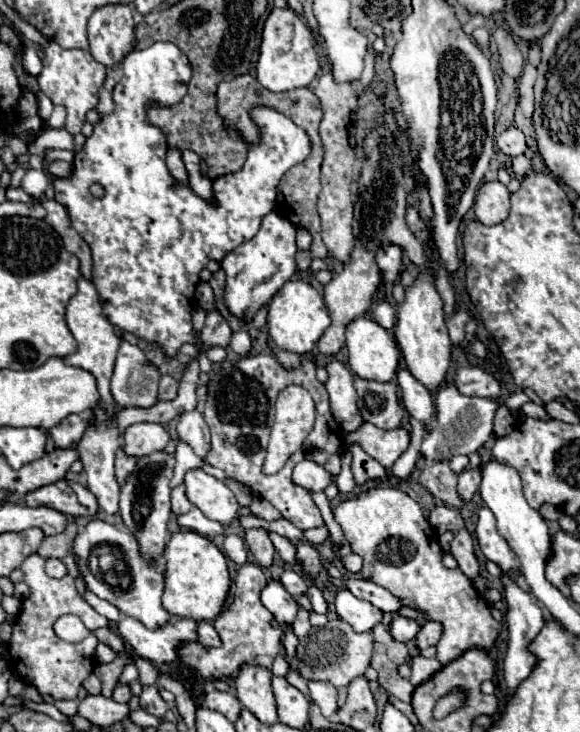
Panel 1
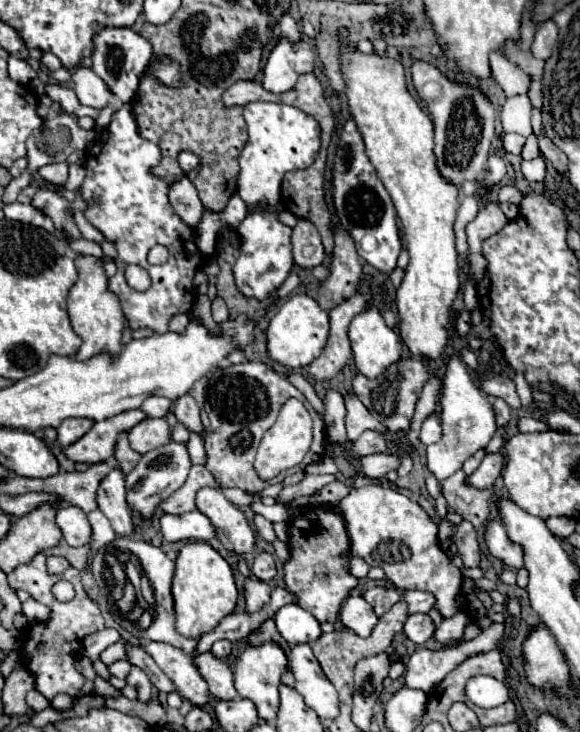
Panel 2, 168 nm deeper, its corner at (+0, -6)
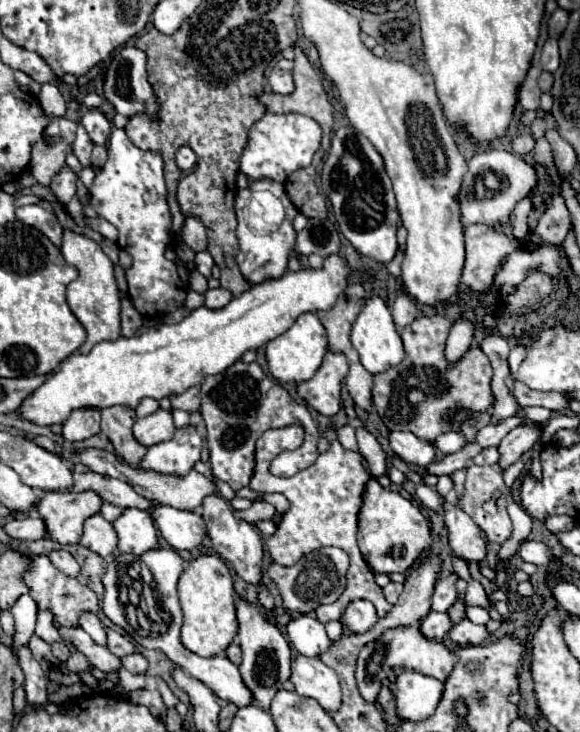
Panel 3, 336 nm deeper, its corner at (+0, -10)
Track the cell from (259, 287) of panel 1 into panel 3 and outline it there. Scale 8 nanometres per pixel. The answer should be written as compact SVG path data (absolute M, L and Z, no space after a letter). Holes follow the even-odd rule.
M271 178L249 182L249 186L245 190L239 190L235 198L235 212L239 222L235 232L239 240L237 264L251 284L263 282L265 278L279 278L285 272L289 252L295 246L293 218L287 216L283 200L271 192L271 184L277 186L279 182L271 182Z

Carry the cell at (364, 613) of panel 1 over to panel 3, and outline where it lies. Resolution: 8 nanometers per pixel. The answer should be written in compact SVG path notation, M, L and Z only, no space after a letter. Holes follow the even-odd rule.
M353 600L343 614L343 622L347 624L347 628L357 634L371 630L371 626L375 626L377 620L379 618L375 606L369 600Z

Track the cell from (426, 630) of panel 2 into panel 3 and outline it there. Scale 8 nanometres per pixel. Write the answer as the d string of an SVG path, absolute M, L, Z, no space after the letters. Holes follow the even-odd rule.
M429 612L429 616L425 620L421 620L421 632L427 638L437 640L437 642L445 640L451 626L453 626L453 622L447 612Z

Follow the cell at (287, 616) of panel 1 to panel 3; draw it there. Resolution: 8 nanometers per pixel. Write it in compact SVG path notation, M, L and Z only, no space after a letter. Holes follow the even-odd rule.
M301 614L287 624L287 638L303 656L321 656L323 650L331 646L325 626L309 614Z

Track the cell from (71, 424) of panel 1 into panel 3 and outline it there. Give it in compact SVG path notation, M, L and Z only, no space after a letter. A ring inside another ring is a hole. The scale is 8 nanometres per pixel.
M83 408L83 410L73 410L69 418L63 422L63 436L71 442L87 440L95 434L99 434L101 426L101 410L95 408Z

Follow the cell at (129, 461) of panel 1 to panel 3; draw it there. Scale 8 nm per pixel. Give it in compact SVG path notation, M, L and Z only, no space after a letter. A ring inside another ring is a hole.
M111 406L101 412L101 430L115 446L115 454L129 462L131 466L139 466L147 448L139 444L131 432L137 416L135 410L127 410L127 406Z

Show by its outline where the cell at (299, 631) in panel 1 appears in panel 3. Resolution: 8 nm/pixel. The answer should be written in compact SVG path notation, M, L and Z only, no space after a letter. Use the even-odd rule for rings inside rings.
M297 656L291 668L291 682L295 684L297 694L315 698L329 714L339 710L341 686L335 670L325 666L319 658L309 656Z

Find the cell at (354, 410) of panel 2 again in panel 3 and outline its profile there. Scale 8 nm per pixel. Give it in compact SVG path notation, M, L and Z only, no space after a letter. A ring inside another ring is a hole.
M391 432L389 442L393 452L407 464L427 466L435 460L435 446L419 440L411 432Z

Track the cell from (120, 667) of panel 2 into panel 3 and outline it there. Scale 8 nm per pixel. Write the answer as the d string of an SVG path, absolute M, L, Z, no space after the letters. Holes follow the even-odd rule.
M61 626L59 632L61 632L63 638L71 640L71 642L87 656L87 660L89 660L95 668L99 668L99 670L103 670L103 672L117 672L117 670L119 670L121 660L119 660L115 654L111 654L105 646L95 644L95 642L91 640L91 636L89 636L87 632L83 632L81 628L63 628L63 626Z

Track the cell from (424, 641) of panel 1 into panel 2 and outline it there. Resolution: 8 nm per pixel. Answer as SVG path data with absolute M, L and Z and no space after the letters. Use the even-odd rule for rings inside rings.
M459 612L459 614L455 614L453 618L443 620L441 626L437 626L433 638L435 638L439 644L449 646L451 642L455 642L455 640L459 640L459 638L463 636L463 630L465 630L467 622L469 622L469 612Z

